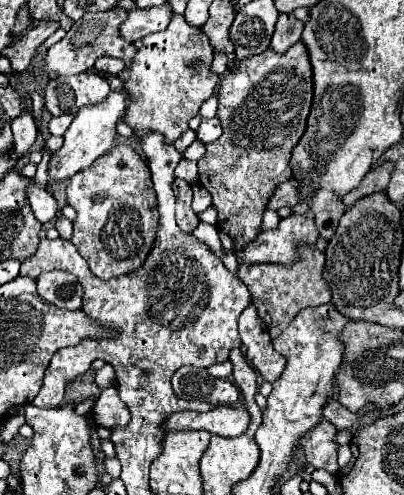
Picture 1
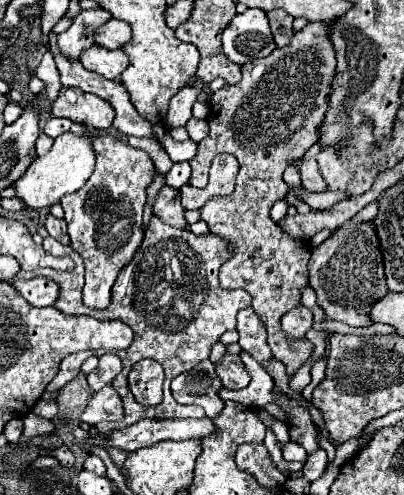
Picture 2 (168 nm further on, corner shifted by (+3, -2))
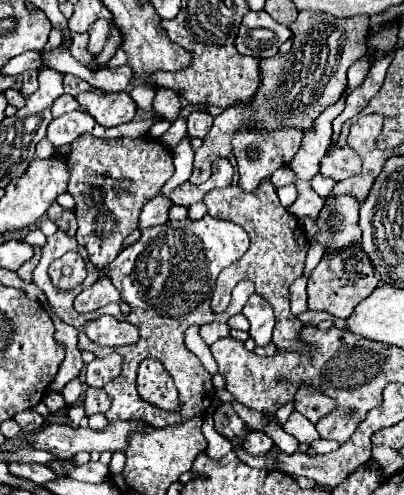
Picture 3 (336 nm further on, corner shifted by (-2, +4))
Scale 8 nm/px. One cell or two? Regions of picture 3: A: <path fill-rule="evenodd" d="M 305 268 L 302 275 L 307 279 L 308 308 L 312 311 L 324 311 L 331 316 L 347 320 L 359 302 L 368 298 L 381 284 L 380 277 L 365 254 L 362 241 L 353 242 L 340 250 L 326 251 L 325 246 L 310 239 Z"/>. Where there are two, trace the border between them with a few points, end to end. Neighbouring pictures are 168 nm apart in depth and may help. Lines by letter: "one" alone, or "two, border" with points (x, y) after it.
A: two, border (326, 251), (316, 265), (306, 278)

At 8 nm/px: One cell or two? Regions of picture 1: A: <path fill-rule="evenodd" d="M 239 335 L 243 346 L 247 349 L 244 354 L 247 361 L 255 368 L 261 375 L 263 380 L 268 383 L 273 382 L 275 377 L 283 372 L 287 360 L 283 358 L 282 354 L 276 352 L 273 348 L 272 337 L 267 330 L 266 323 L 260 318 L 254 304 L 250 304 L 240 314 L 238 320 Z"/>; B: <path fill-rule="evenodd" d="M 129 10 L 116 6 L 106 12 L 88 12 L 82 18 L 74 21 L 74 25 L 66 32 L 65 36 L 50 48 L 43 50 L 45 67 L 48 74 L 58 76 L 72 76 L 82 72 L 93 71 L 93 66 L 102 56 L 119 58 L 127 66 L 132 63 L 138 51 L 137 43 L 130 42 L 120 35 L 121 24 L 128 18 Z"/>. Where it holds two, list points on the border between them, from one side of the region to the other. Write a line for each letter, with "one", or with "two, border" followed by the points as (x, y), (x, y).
A: one
B: one

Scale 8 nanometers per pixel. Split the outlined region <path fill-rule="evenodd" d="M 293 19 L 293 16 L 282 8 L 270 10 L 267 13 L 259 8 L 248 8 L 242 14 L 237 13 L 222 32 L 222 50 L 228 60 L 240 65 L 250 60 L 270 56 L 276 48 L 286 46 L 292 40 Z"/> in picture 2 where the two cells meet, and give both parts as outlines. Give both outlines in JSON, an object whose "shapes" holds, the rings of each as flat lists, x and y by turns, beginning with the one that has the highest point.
{"shapes":[[[259,8,237,13,222,32,222,50,234,64,270,56,276,48,266,13]],[[277,8,266,13,268,22,270,24,271,32,276,46,286,46,292,40,294,35,293,30,293,16,288,14,286,10]]]}

